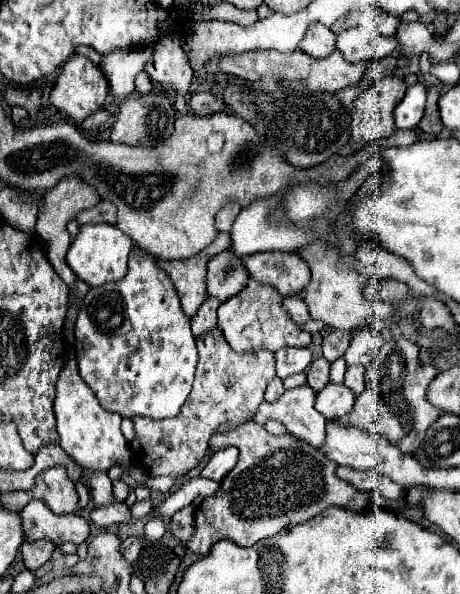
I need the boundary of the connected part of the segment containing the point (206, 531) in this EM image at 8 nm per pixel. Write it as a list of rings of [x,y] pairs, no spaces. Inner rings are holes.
[[[255,421],[225,435],[211,435],[209,445],[235,445],[239,459],[231,473],[223,477],[217,493],[203,499],[195,511],[195,535],[187,547],[197,555],[207,555],[213,543],[221,539],[231,539],[243,547],[255,545],[259,539],[273,537],[287,527],[307,521],[331,505],[363,511],[373,495],[377,495],[357,491],[353,485],[337,479],[337,463],[327,459],[319,449],[287,433],[275,437]]]

